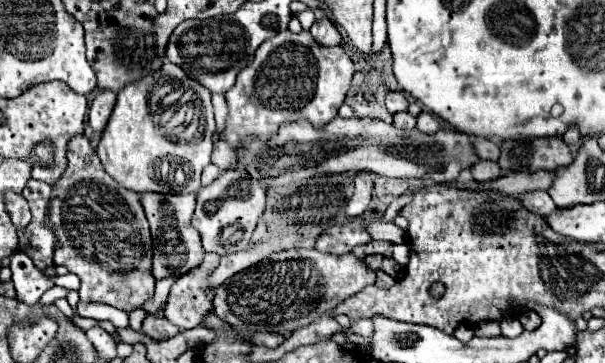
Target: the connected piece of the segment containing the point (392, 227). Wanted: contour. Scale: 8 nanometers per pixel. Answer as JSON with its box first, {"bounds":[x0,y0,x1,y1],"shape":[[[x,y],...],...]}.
{"bounds":[364,220,406,244],"shape":[[[370,220],[370,222],[366,222],[364,228],[372,236],[372,240],[388,240],[388,242],[394,242],[394,244],[402,244],[406,240],[406,232],[400,230],[394,222]]]}

